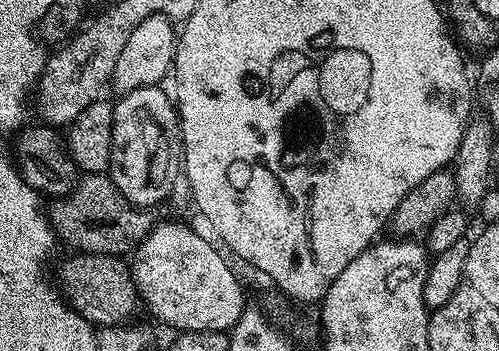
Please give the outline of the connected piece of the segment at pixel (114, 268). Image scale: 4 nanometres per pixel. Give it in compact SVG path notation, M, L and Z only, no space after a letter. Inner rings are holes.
M77 252L61 266L61 286L64 297L73 310L79 312L94 327L123 326L139 306L139 293L128 265L111 254ZM65 289L65 291L63 290Z

